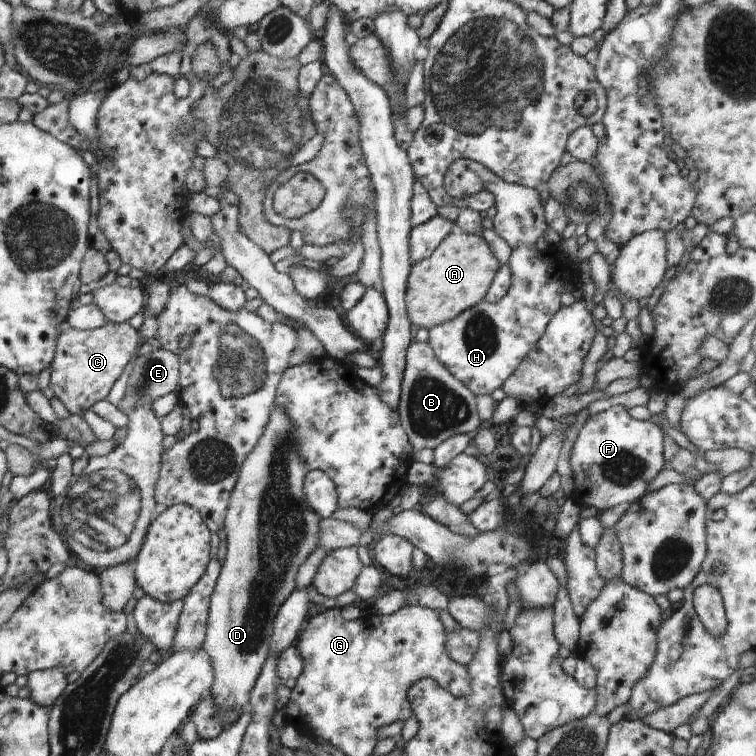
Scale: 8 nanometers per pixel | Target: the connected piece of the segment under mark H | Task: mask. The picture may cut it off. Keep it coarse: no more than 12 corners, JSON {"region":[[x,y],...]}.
{"region":[[452,161],[450,197],[494,195],[512,278],[428,331],[476,397],[500,388],[561,308],[576,261],[544,239],[538,189]]}

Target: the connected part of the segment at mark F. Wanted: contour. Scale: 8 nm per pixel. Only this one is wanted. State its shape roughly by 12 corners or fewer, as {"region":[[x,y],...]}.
{"region":[[622,405],[588,415],[570,466],[580,508],[646,494],[664,431]]}

